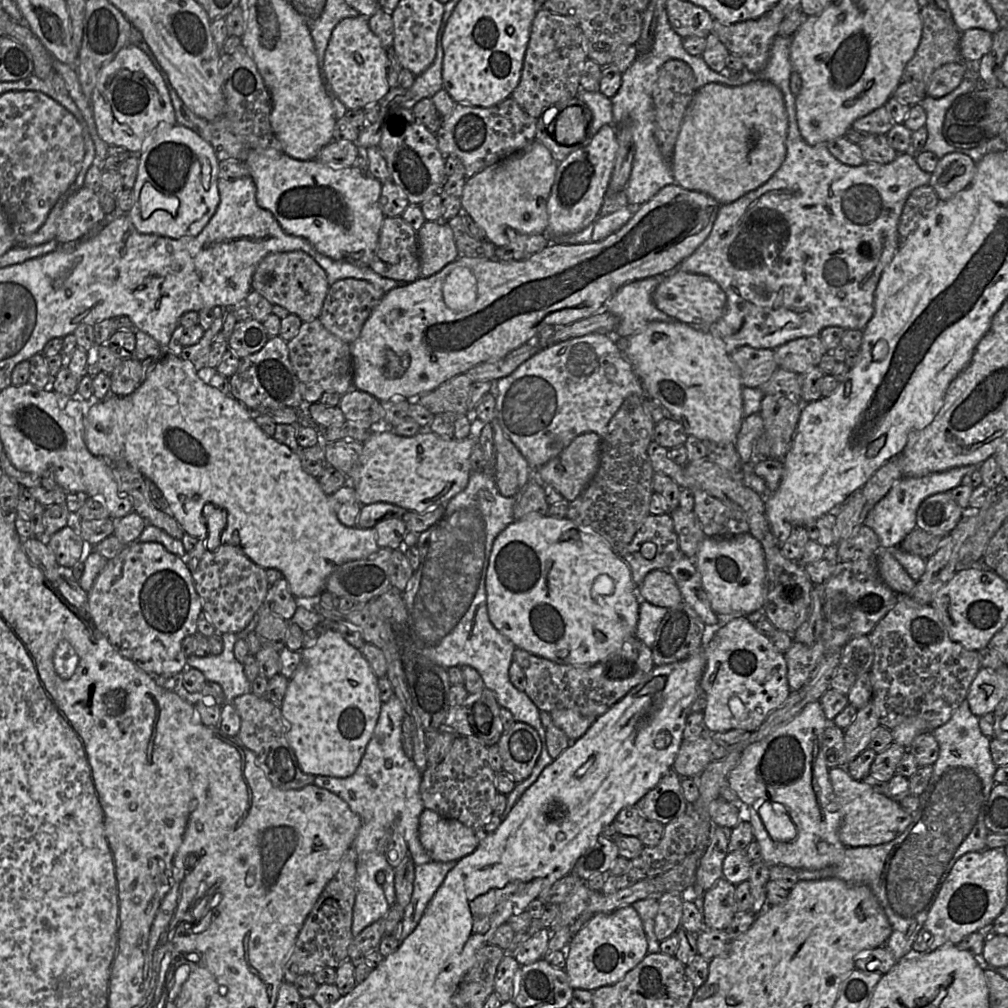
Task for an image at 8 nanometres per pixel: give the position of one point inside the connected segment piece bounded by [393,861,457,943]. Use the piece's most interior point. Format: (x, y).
(429, 876)

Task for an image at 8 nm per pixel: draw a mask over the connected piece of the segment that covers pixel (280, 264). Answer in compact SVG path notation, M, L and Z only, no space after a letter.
M292 251L267 255L257 266L252 289L273 305L279 305L298 316L302 322L319 318L329 284L324 269L307 253Z

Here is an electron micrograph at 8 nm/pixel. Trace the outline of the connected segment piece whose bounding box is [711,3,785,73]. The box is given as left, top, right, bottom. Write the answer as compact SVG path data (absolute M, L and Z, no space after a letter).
M779 3L752 20L723 25L714 19L712 32L730 54L741 58L744 68L752 73L762 71L768 62L772 44L785 14Z

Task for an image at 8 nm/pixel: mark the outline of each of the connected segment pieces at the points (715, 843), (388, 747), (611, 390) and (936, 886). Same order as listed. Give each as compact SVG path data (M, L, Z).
M716 826L712 830L710 844L699 861L695 874L695 884L705 892L723 877L723 861L729 852L729 831Z
M393 694L391 698L382 703L380 715L374 729L372 738L370 739L365 753L360 761L357 770L349 777L331 777L331 776L316 776L314 785L327 789L340 798L342 798L361 819L361 827L353 843L353 848L357 853L356 866L356 898L353 908L352 918L352 934L354 937L359 935L362 930L372 923L383 919L390 909L383 887L376 882L376 874L379 871L388 872L393 870L390 866L385 854L377 851L379 839L386 832L398 832L402 834L405 841L415 835L416 844L418 845L419 834L419 818L425 809L423 800L420 794L421 772L415 765L413 759L408 758L402 748L402 722L406 712L399 701Z
M600 333L571 338L539 351L513 373L499 379L491 393L496 394L498 423L527 460L530 480L536 478L536 472L558 456L577 436L595 432L603 438L610 420L628 396L636 394L645 399L652 398L614 342L613 336Z
M965 699L951 718L932 731L939 744L939 756L925 791L919 795L919 806L910 825L892 841L875 846L847 847L841 863L818 870L799 869L799 880L839 878L853 884L867 885L884 909L892 933L885 946L897 961L909 955L919 931L924 927L929 910L955 862L964 854L986 849L986 837L990 833L984 816L991 790L995 785L997 766L990 752L991 738L982 734L979 717L974 715Z

